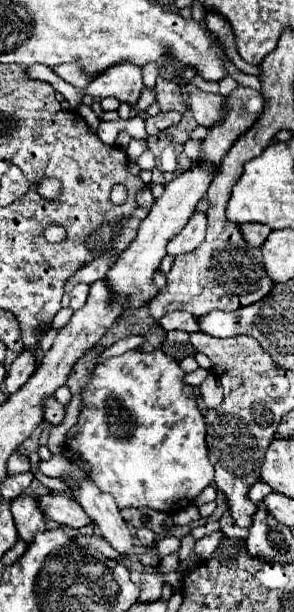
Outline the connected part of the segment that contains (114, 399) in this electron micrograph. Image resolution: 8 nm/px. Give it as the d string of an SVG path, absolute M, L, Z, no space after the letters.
M129 350L123 356L115 356L115 358L105 360L103 364L97 364L93 374L91 374L89 384L81 392L83 410L81 410L79 422L69 430L65 446L69 446L69 450L73 450L75 454L81 454L81 458L85 458L91 464L91 474L89 474L91 480L99 486L101 492L111 494L119 508L129 508L129 506L133 506L133 508L151 508L151 510L159 510L159 512L171 514L171 512L177 512L181 508L191 506L193 500L199 496L199 492L203 488L211 486L211 482L213 482L213 466L209 462L207 444L205 444L205 418L203 418L201 410L197 408L197 400L195 400L193 388L183 384L183 376L185 376L185 372L181 370L181 366L171 356L167 356L161 350L155 350L155 352L149 352L149 354L143 354L143 352L137 352L137 350Z

